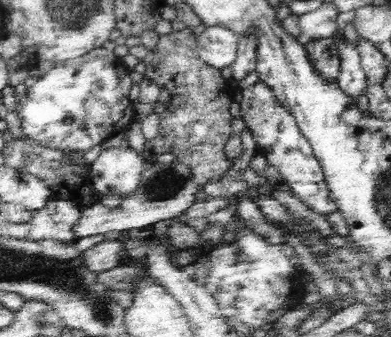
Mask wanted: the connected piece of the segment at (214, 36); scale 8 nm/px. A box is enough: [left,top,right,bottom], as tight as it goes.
[197,26,239,70]

